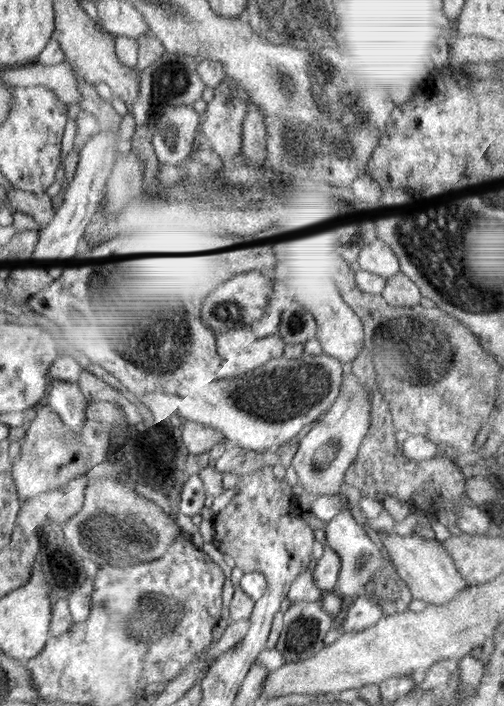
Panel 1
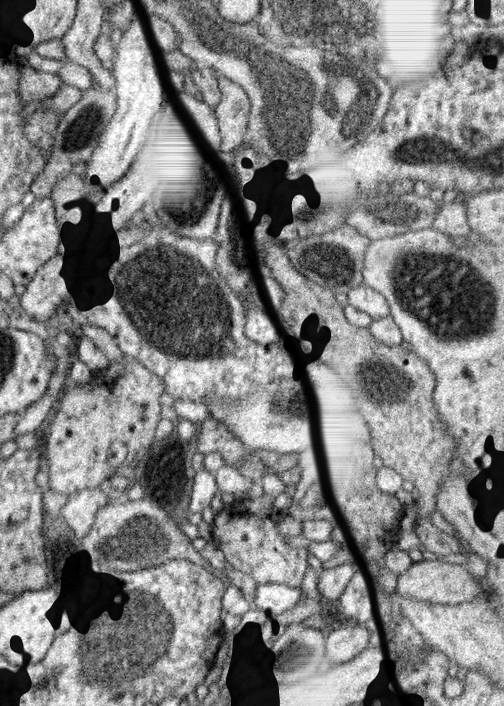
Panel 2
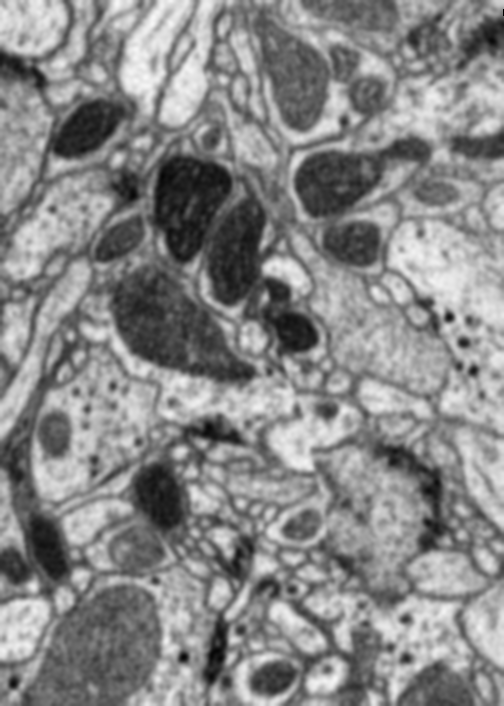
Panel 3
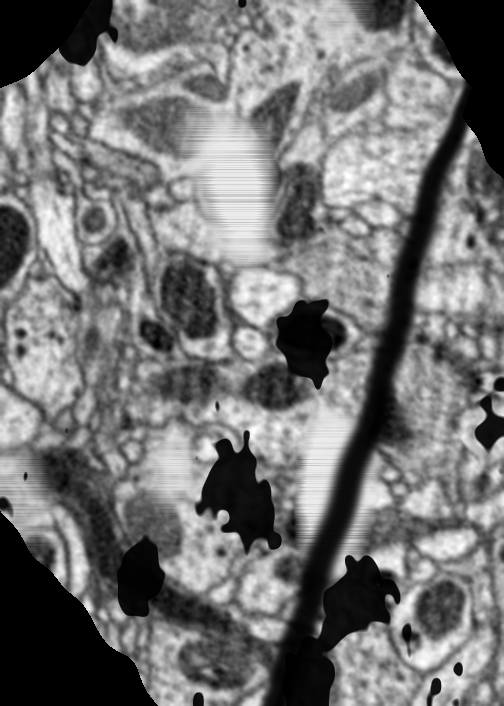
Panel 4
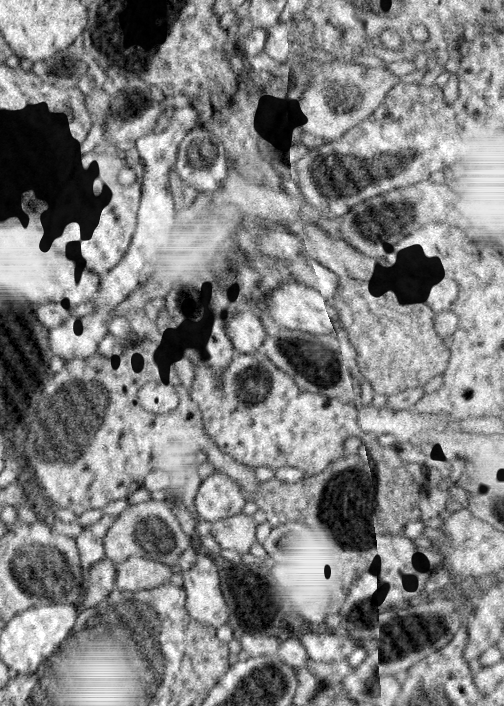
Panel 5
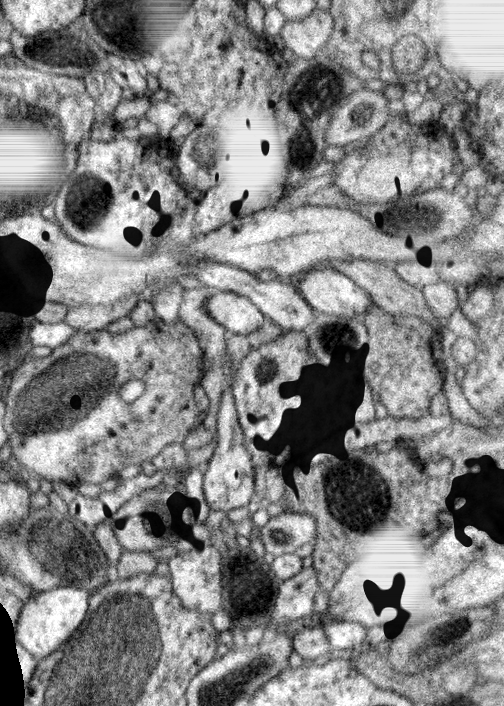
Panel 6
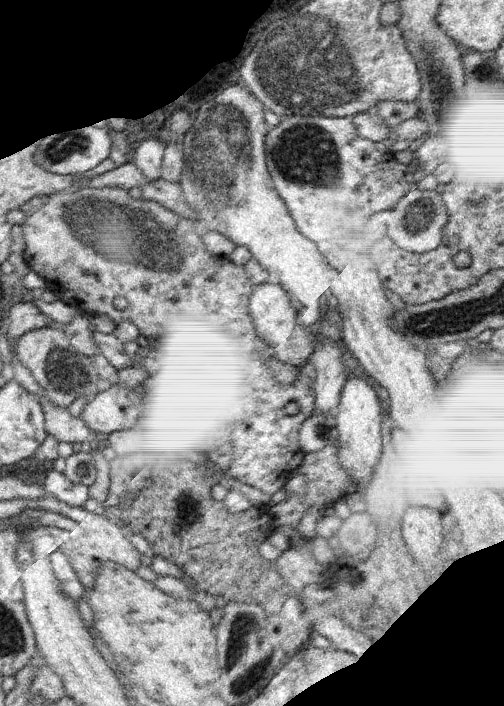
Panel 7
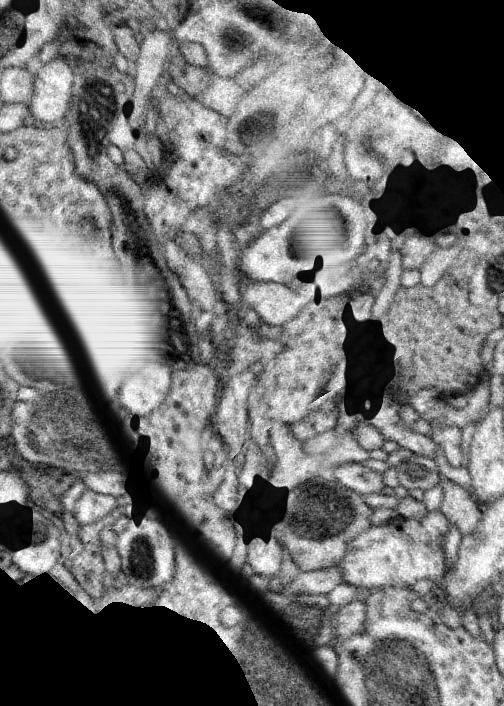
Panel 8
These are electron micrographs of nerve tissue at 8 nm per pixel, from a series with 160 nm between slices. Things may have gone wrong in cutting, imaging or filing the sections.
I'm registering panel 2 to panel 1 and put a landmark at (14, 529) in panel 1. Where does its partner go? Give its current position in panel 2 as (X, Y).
(37, 528)

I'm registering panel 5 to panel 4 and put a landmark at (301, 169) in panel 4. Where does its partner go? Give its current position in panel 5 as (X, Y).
(391, 218)

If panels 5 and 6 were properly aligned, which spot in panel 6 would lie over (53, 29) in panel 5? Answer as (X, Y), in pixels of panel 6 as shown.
(51, 9)

